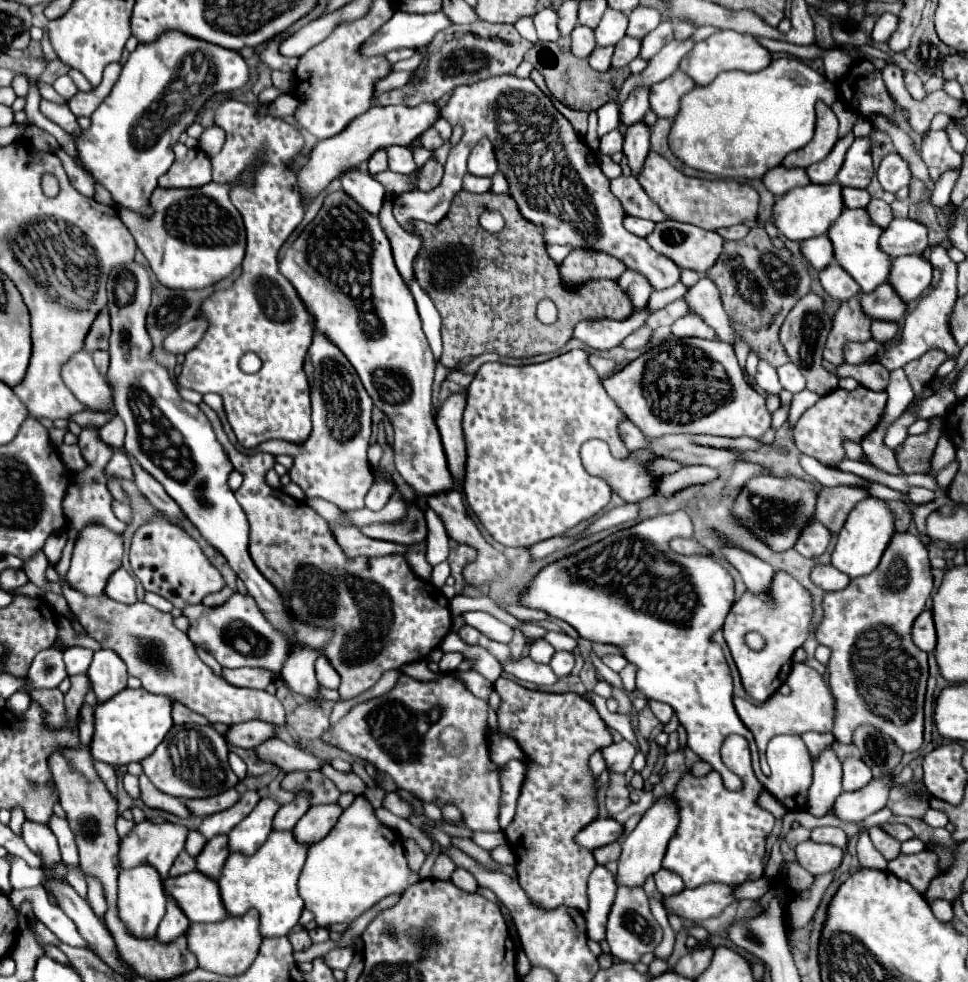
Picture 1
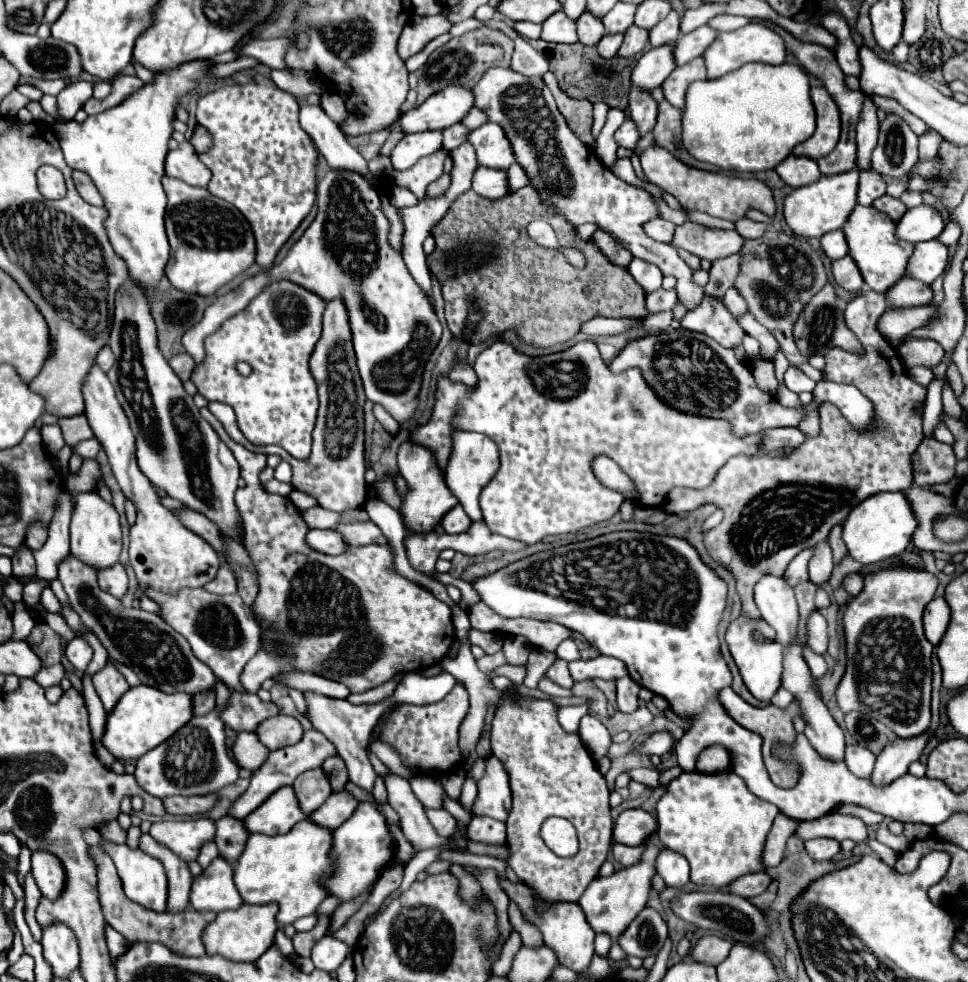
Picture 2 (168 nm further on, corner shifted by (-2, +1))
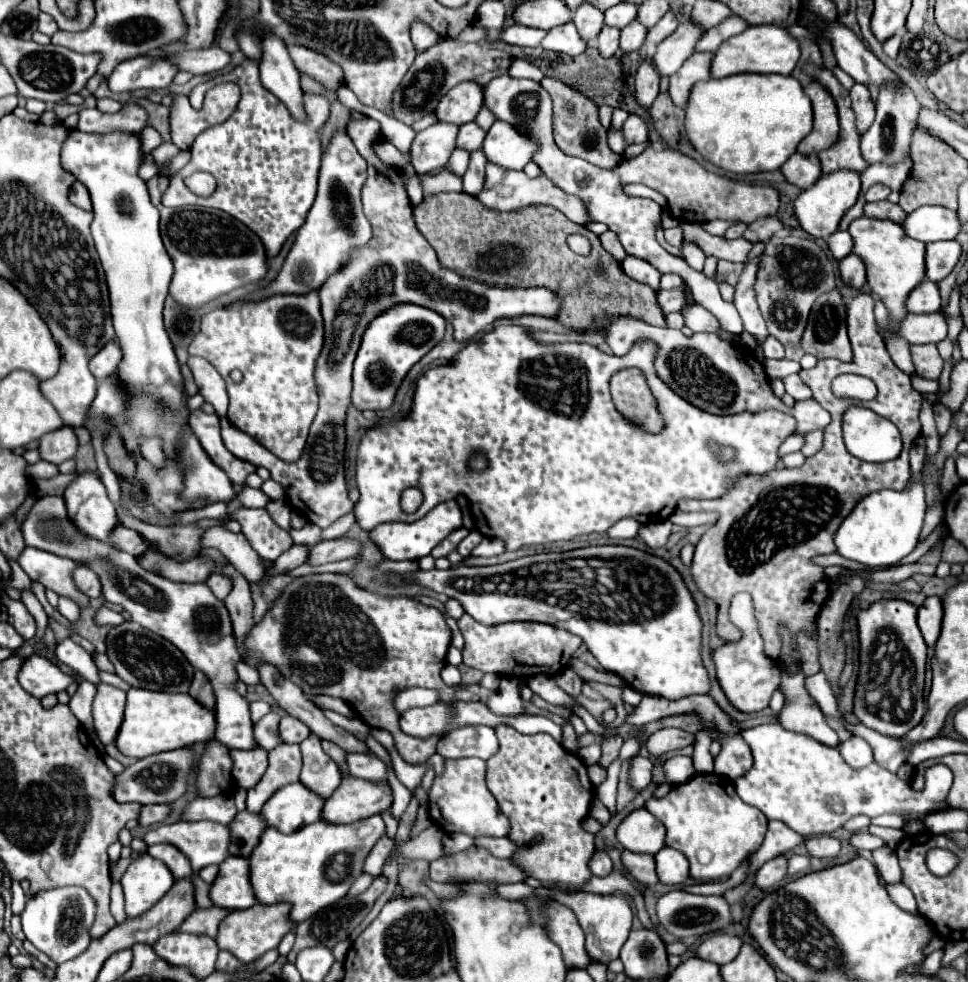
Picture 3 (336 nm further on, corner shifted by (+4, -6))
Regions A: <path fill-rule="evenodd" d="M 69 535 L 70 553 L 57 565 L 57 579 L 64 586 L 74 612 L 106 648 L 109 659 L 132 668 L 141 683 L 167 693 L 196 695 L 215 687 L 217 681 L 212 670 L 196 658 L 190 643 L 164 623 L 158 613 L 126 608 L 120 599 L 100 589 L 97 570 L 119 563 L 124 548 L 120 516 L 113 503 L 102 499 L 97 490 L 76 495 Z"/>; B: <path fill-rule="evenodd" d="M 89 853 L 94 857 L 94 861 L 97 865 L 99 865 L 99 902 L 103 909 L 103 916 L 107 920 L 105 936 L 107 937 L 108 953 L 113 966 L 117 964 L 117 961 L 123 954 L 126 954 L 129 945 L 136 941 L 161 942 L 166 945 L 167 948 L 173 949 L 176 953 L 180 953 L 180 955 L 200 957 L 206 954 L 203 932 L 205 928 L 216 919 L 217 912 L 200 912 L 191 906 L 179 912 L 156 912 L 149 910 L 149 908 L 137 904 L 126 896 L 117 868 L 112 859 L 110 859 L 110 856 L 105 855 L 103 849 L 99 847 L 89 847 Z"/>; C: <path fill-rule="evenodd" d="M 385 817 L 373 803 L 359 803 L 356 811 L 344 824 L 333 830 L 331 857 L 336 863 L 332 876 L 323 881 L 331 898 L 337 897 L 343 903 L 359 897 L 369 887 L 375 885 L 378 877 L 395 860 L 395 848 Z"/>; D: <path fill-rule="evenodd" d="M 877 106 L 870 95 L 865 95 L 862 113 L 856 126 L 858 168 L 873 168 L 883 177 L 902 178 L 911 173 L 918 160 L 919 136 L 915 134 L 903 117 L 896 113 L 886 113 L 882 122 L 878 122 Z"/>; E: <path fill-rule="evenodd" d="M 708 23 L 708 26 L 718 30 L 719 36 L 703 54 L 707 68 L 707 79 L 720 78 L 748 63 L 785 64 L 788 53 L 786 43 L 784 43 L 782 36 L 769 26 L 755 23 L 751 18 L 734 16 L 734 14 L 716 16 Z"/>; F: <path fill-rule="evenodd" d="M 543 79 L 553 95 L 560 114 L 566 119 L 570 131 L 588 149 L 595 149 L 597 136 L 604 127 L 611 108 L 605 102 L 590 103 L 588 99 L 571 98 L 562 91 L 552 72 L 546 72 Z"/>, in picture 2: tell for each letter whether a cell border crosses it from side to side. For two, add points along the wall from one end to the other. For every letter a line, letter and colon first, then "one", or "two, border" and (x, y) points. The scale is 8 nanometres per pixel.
A: two, border (70, 553), (73, 553), (97, 569)
B: two, border (107, 925), (115, 928), (130, 943)
C: one
D: two, border (879, 123), (876, 145), (872, 149), (869, 159), (871, 167)
E: two, border (753, 22), (732, 31), (721, 31), (719, 33)
F: two, border (593, 103), (591, 133), (595, 139)

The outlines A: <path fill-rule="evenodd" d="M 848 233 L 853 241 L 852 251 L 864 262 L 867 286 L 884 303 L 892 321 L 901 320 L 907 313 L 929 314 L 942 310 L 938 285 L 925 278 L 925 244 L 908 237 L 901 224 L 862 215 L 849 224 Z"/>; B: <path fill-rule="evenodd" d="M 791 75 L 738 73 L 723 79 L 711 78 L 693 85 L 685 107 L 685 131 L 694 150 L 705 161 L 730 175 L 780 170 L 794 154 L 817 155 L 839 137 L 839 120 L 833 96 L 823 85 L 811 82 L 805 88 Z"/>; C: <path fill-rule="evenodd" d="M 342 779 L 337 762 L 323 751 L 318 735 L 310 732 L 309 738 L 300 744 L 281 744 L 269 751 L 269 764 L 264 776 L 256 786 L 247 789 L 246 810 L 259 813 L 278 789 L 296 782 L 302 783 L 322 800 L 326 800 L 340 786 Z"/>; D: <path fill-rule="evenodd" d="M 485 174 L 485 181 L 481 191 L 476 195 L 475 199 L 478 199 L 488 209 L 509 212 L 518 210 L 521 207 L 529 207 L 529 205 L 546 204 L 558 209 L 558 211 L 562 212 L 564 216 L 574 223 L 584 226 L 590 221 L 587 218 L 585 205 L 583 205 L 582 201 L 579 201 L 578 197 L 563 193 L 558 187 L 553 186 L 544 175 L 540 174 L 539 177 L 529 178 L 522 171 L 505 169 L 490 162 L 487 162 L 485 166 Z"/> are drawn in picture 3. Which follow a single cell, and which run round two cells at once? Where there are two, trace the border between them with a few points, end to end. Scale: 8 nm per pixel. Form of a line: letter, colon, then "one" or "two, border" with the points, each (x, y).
A: two, border (925, 278), (920, 280), (905, 298), (904, 308), (907, 312)
B: two, border (803, 88), (803, 92), (809, 98), (811, 104), (812, 128), (797, 145), (797, 151)
C: two, border (299, 744), (302, 756), (299, 781)
D: one

